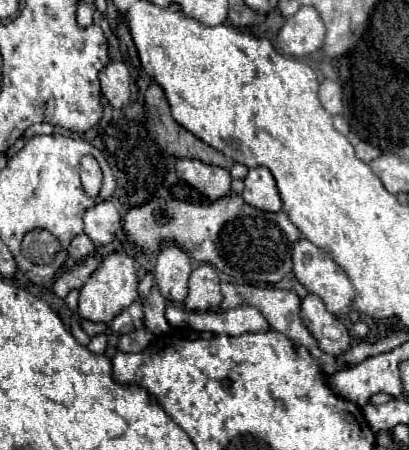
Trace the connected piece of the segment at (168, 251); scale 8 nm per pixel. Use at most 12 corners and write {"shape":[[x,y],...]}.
{"shape":[[179,246],[163,248],[155,264],[159,292],[181,302],[191,274]]}

